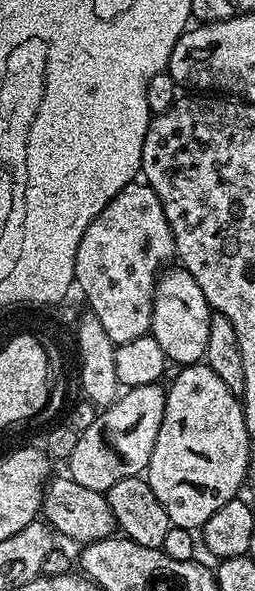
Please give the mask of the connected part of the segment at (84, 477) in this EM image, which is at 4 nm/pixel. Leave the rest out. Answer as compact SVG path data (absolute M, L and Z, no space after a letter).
M161 382L123 390L118 398L92 421L92 425L88 425L88 429L78 432L76 449L72 449L72 457L68 461L69 478L74 479L76 485L84 485L88 489L104 493L112 489L116 481L124 481L124 477L141 476L150 465L152 449L156 445L156 433L160 433L160 421L164 421L165 404L166 387Z

